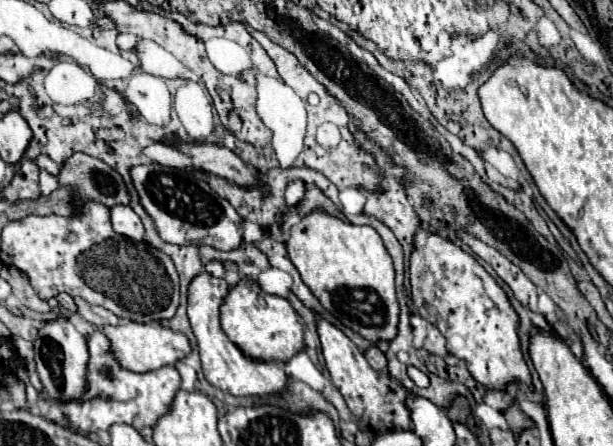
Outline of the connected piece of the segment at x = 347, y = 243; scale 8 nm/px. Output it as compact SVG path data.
M313 211L291 227L287 253L303 283L341 325L359 333L373 345L379 341L393 341L399 323L395 269L375 229L351 225L323 211Z

